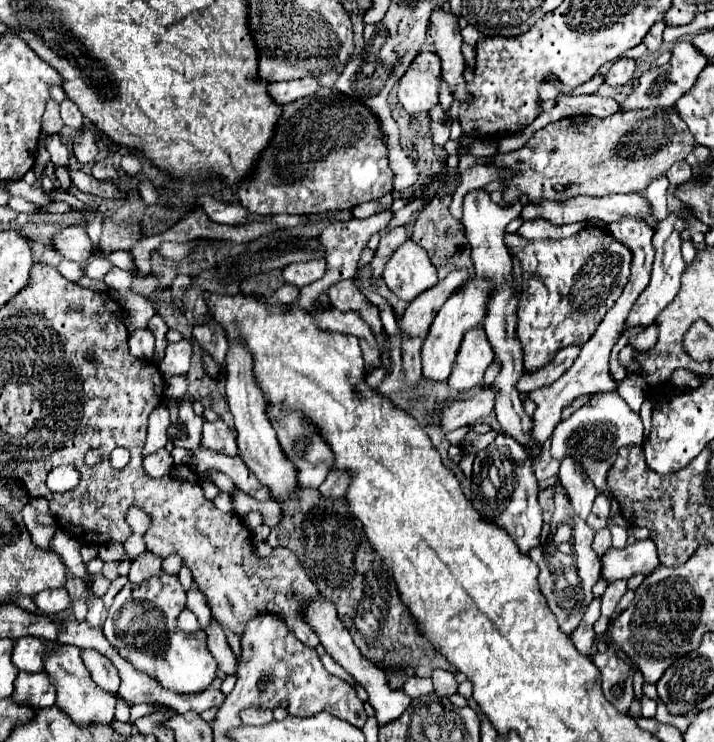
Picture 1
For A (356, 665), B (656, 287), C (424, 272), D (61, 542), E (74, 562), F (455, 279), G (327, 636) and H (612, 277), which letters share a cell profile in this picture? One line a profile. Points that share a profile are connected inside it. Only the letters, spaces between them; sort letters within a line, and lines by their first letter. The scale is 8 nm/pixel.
A G
B
C
D E
F
H

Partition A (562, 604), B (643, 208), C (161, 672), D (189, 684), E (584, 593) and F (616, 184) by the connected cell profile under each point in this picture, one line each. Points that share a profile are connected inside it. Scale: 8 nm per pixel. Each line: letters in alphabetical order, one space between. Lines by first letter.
A E
B
C D
F

